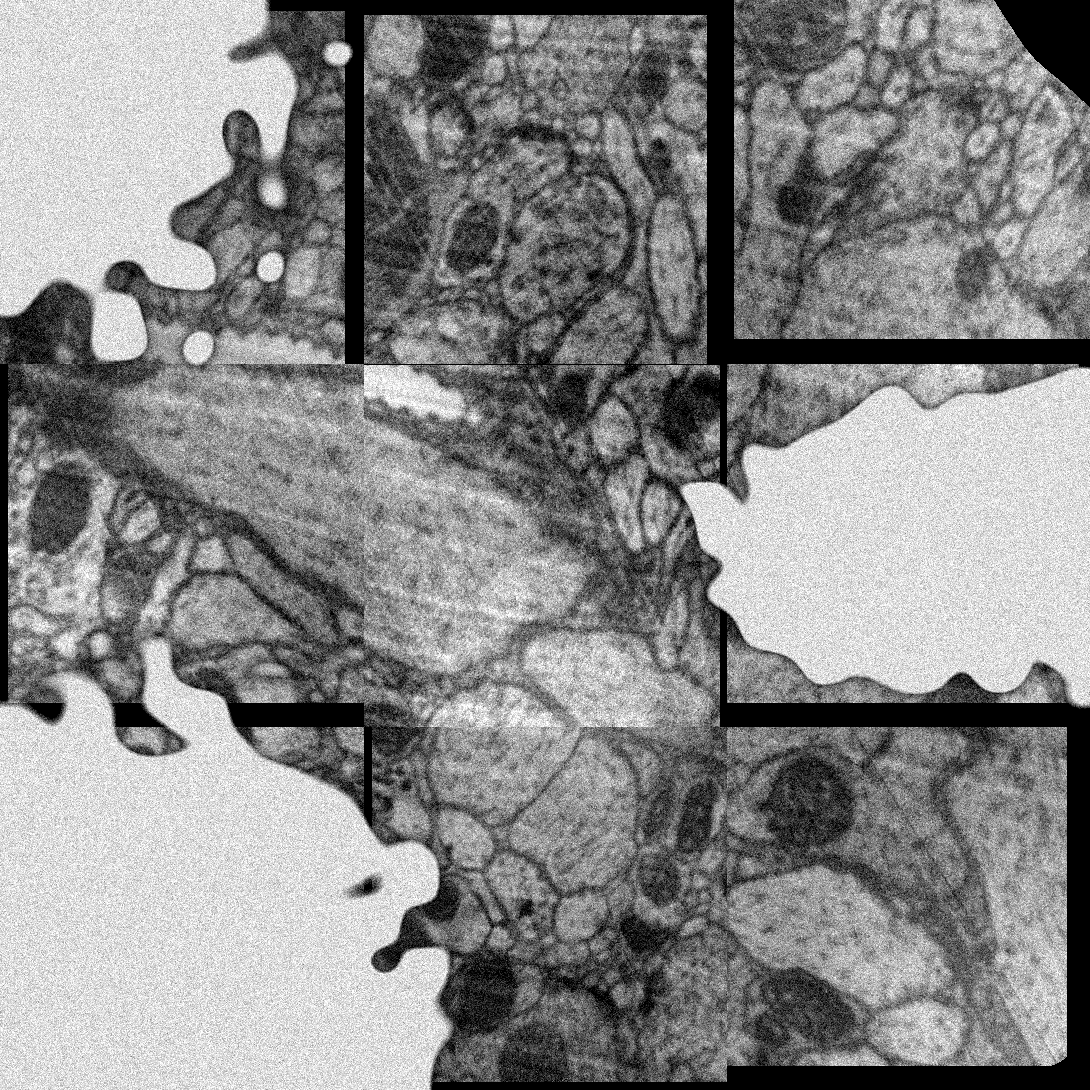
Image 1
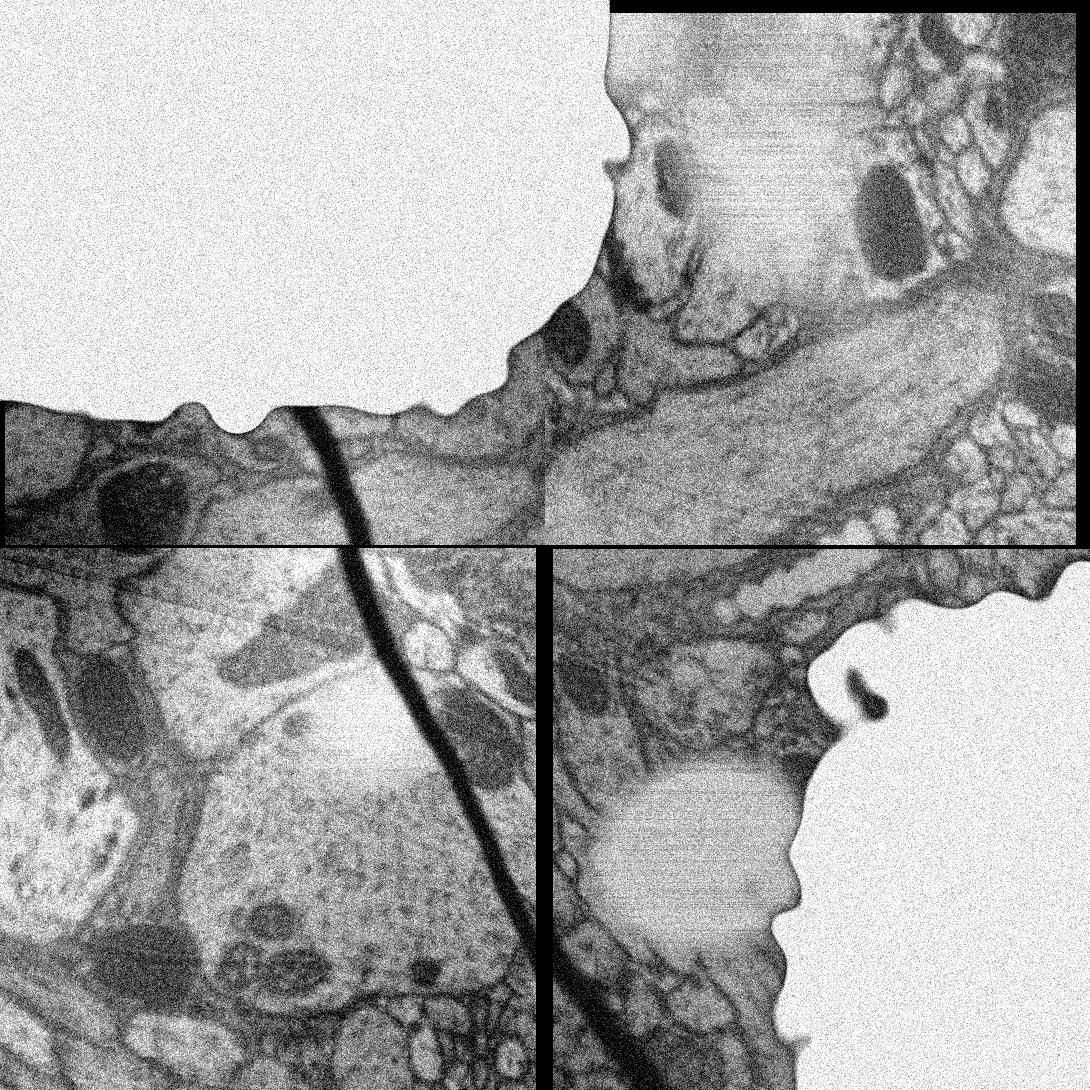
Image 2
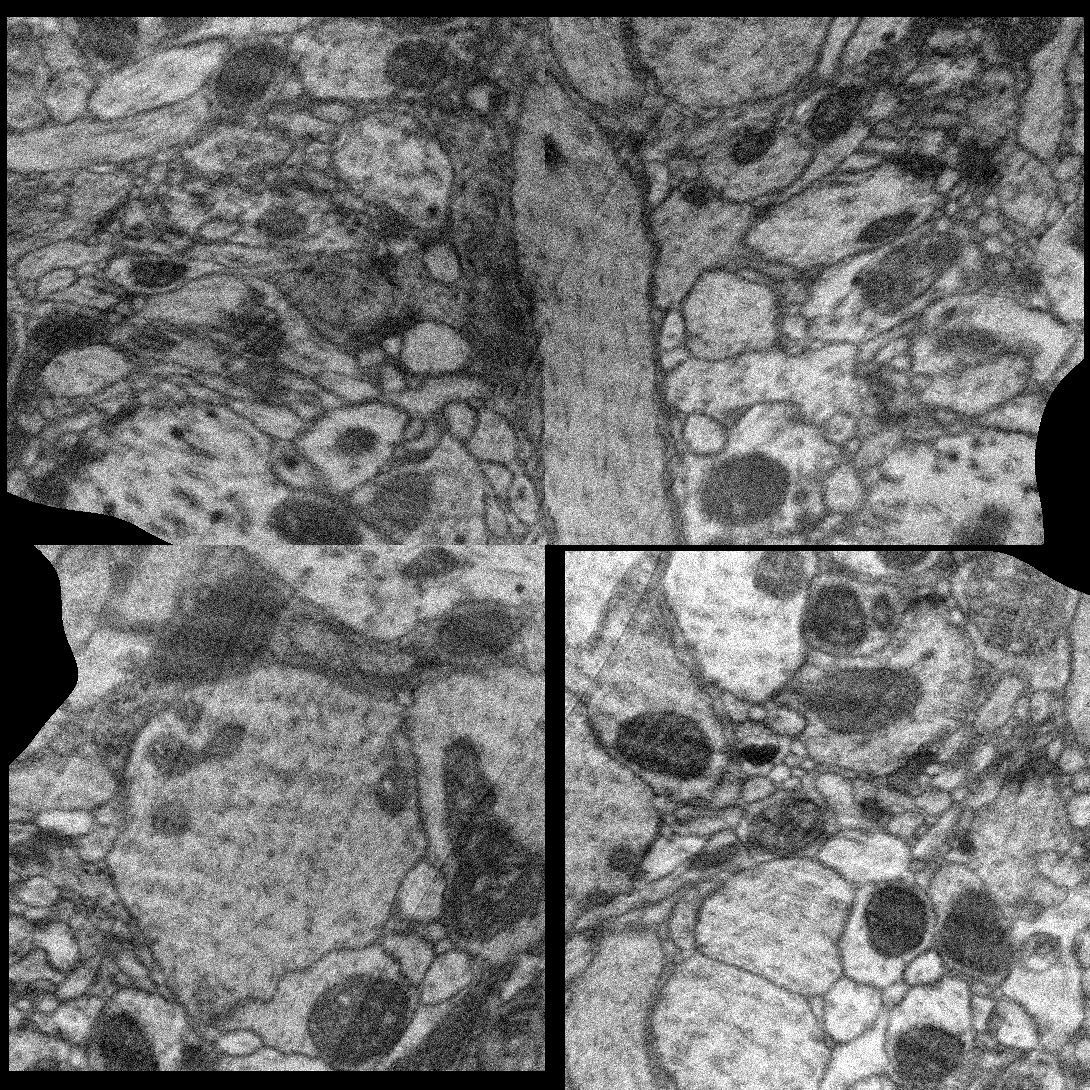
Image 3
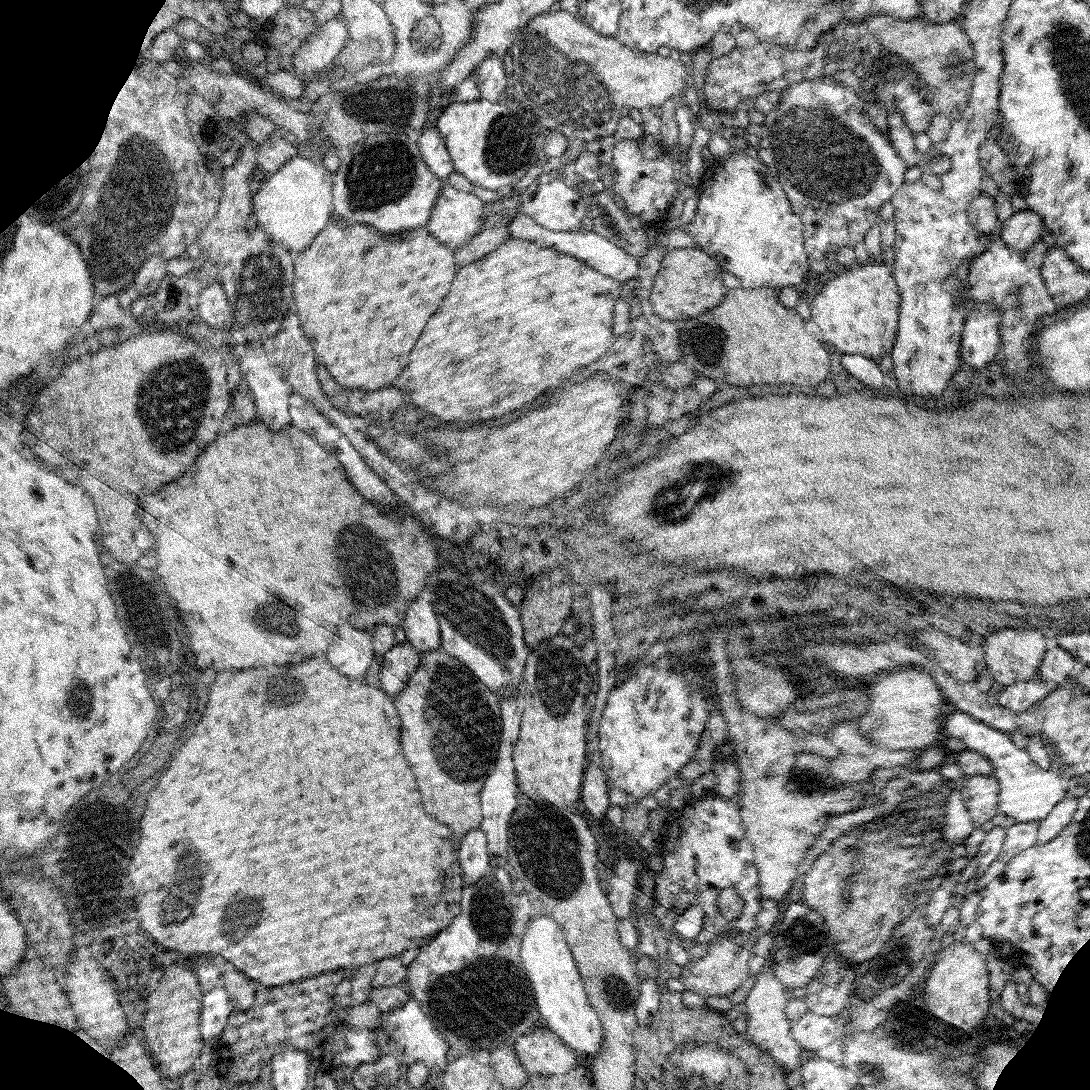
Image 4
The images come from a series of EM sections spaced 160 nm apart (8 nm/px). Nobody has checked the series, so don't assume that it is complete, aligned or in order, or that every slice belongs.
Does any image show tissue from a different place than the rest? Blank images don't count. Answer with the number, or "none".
none

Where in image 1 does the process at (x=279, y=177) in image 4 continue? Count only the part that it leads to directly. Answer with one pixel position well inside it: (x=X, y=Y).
(x=581, y=917)

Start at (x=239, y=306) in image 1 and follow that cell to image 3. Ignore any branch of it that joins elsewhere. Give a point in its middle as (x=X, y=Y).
(x=462, y=418)

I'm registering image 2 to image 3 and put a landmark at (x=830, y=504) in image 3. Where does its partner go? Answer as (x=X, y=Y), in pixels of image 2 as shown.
(x=892, y=122)

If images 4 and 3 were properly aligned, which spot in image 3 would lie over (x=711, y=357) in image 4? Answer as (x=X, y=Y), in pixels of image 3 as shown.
(x=671, y=194)

